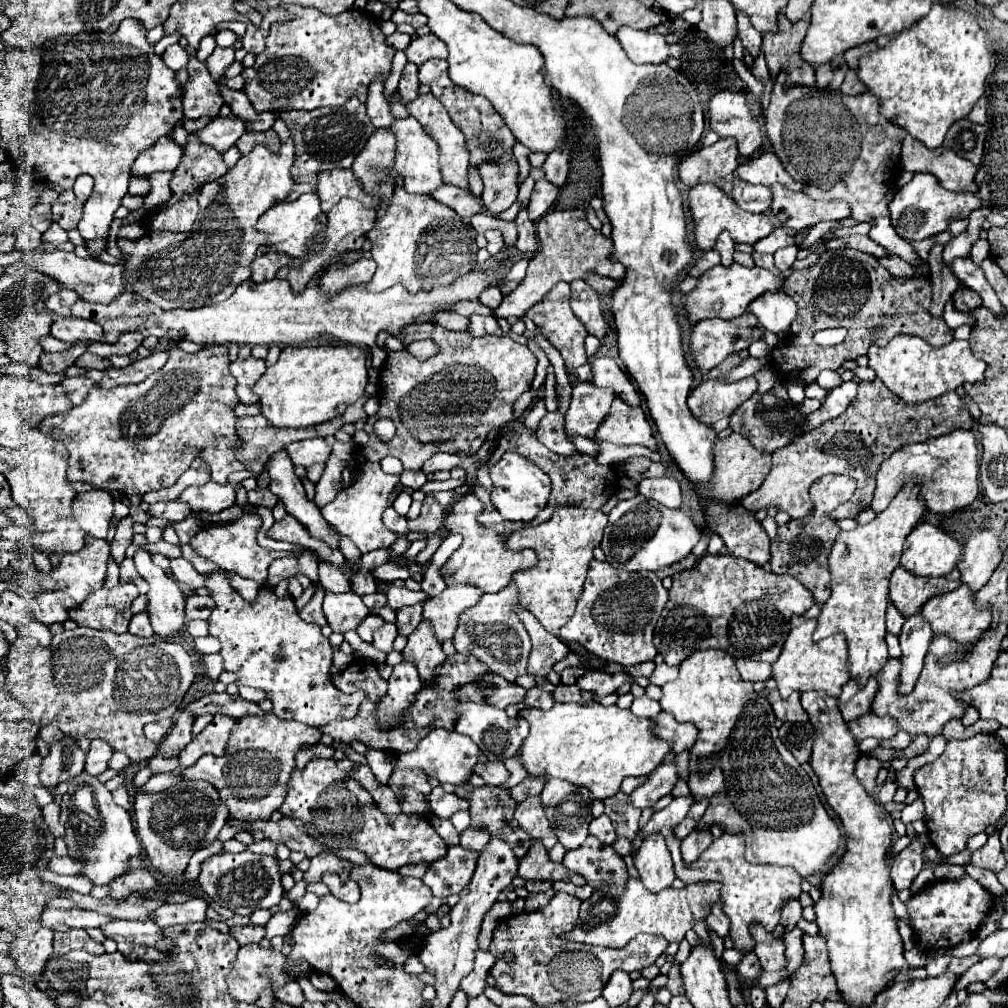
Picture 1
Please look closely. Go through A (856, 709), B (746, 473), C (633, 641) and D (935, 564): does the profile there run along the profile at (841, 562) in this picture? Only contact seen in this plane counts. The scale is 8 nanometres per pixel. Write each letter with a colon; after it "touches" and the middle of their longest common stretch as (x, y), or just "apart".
A: touches (859, 683)
B: apart
C: apart
D: touches (904, 541)

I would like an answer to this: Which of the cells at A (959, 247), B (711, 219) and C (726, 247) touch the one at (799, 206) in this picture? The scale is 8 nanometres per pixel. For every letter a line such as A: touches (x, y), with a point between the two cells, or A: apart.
A: apart
B: touches (773, 217)
C: apart

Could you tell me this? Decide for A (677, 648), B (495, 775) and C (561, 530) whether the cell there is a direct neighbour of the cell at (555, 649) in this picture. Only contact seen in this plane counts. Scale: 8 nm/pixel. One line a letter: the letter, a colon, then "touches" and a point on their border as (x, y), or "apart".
A: apart
B: apart
C: touches (538, 621)

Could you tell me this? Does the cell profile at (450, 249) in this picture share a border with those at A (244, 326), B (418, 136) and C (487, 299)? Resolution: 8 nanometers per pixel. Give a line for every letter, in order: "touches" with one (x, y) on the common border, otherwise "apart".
A: touches (420, 288)
B: touches (407, 191)
C: apart

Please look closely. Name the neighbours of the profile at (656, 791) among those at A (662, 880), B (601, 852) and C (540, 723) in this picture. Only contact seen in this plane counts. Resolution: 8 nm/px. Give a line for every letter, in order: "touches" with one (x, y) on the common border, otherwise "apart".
A: apart
B: apart
C: touches (655, 768)

